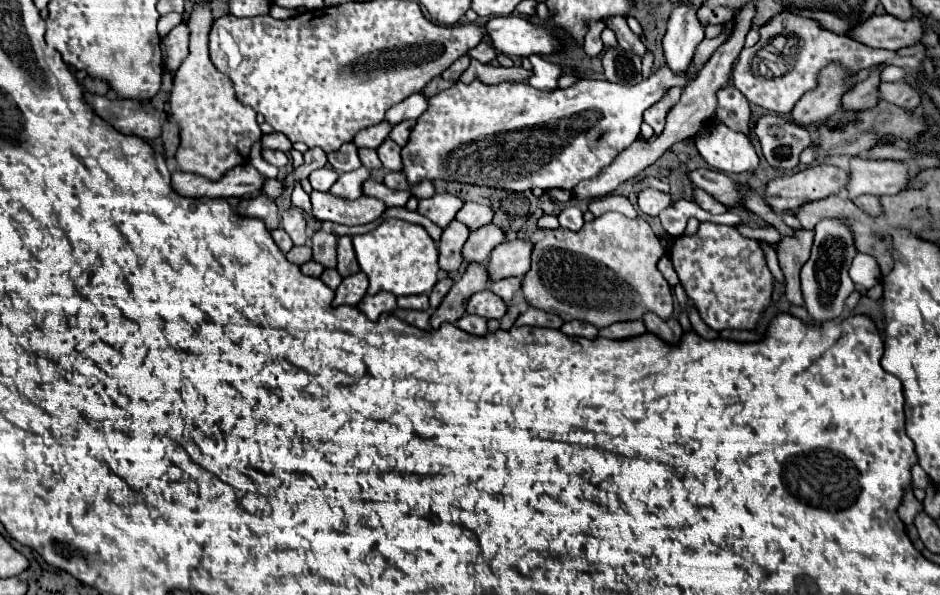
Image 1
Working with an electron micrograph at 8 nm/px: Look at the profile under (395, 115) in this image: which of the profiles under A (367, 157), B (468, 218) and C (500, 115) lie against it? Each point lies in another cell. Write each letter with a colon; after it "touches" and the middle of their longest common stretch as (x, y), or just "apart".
A: apart
B: apart
C: touches (424, 110)

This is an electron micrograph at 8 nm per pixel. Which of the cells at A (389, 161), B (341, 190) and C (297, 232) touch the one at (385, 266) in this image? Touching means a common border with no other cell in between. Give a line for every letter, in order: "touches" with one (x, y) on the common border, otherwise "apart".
A: apart
B: apart
C: apart

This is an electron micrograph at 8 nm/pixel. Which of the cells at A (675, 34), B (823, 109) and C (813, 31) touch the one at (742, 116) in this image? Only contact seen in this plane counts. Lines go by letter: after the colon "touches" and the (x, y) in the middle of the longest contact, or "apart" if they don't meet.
A: apart
B: apart
C: touches (741, 92)

